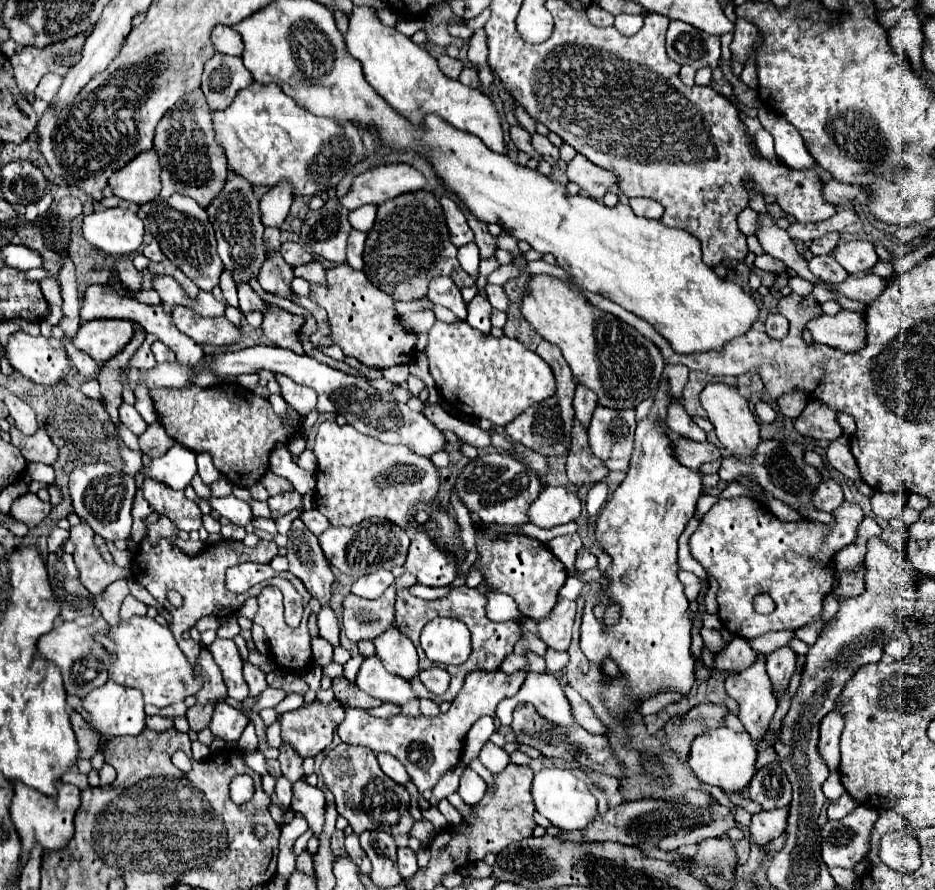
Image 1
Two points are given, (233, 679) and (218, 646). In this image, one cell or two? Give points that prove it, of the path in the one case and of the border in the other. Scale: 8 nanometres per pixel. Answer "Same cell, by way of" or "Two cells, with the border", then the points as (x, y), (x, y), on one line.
Same cell, by way of (222, 662)

